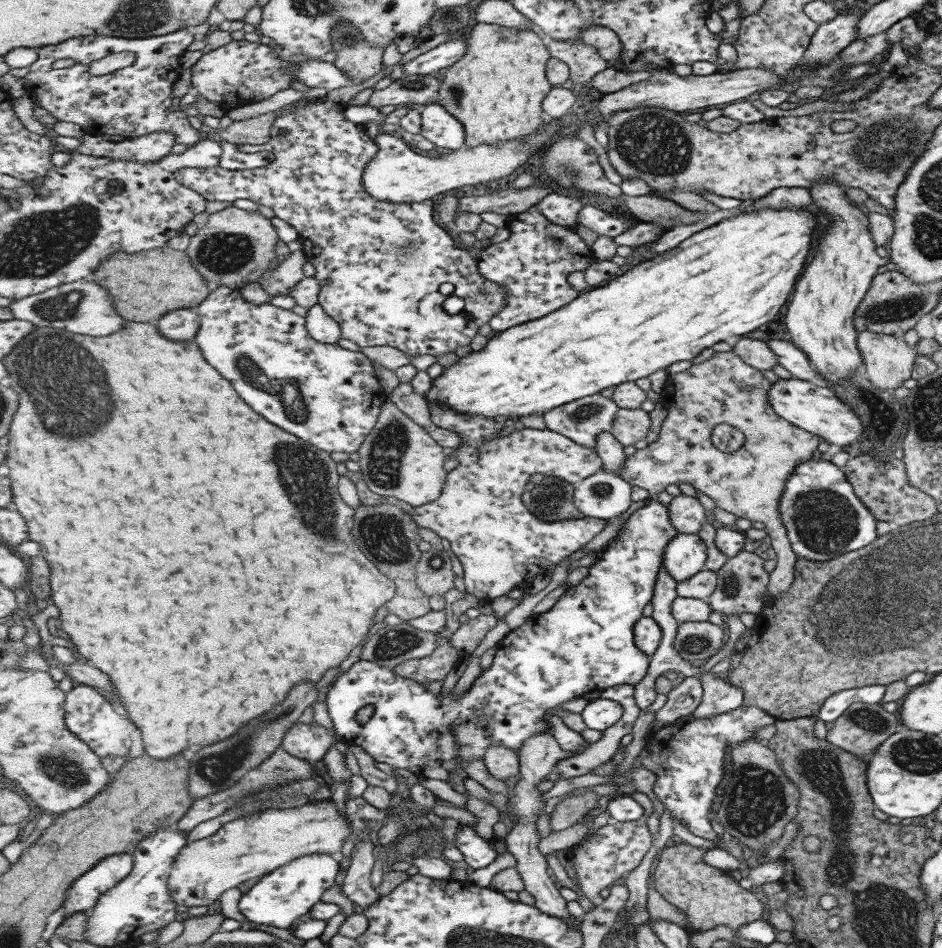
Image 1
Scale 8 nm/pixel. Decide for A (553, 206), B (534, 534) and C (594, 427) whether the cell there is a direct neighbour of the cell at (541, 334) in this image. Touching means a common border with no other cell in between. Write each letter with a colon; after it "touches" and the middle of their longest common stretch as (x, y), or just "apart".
A: apart
B: touches (459, 411)
C: touches (570, 401)

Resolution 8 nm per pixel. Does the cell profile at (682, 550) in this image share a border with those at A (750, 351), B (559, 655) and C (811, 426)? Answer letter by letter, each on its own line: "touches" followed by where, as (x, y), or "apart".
A: apart
B: touches (669, 543)
C: apart

